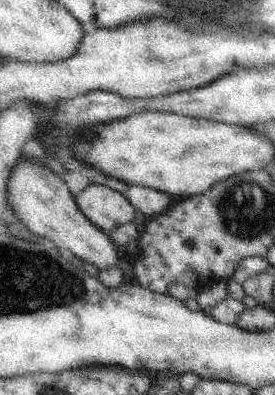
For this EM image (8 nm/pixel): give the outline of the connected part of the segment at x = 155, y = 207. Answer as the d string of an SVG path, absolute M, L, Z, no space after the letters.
M128 185L128 190L124 195L137 212L153 217L164 215L176 200L170 194L137 185Z

